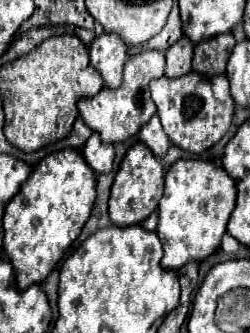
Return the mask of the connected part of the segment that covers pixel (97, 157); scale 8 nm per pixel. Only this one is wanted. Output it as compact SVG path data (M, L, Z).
M93 132L89 136L89 140L83 146L83 158L87 160L87 164L95 170L95 174L105 174L111 172L113 168L113 158L115 158L115 150L111 144L103 142L101 136L97 132Z

